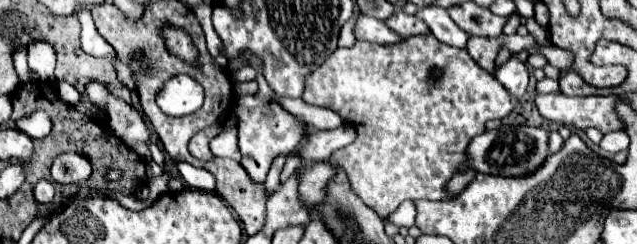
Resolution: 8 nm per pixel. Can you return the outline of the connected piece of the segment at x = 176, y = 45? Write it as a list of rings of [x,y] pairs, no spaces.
[[[167,27],[163,31],[163,35],[167,39],[167,45],[169,45],[171,53],[175,53],[177,57],[183,57],[183,59],[189,59],[189,61],[193,61],[197,57],[195,45],[191,45],[191,37],[187,37],[187,33],[183,33],[181,29]]]

